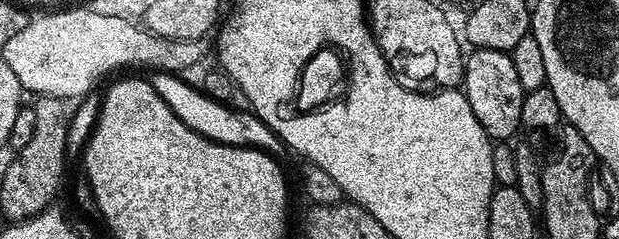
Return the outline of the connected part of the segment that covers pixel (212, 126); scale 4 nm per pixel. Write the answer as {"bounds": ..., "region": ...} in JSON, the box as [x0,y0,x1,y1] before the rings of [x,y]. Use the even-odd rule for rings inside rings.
{"bounds":[148,71,282,152],"region":[[[155,71],[148,81],[156,93],[162,97],[167,107],[192,131],[198,132],[199,135],[212,142],[224,143],[227,146],[246,146],[265,152],[276,152],[276,149],[281,149],[282,143],[275,131],[272,131],[251,111],[245,110],[245,112],[238,113],[228,108],[230,106],[227,103],[212,99],[201,89],[192,88],[182,79],[184,78],[175,73]]]}

